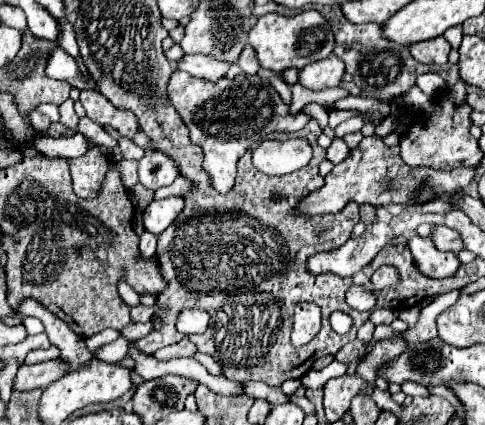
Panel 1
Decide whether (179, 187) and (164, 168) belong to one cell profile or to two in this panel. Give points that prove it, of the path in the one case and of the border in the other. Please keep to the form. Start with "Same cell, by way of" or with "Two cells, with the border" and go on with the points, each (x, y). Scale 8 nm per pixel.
Two cells, with the border (155, 191), (158, 191), (160, 188), (169, 186), (170, 184), (172, 184), (172, 182), (174, 182), (174, 180), (177, 180), (180, 175)

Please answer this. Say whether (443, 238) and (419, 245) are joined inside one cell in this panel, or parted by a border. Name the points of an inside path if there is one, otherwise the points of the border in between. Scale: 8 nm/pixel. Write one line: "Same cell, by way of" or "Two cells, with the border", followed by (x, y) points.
Two cells, with the border (429, 236), (430, 238), (432, 238), (434, 244), (440, 250), (454, 252), (454, 254), (458, 255)

